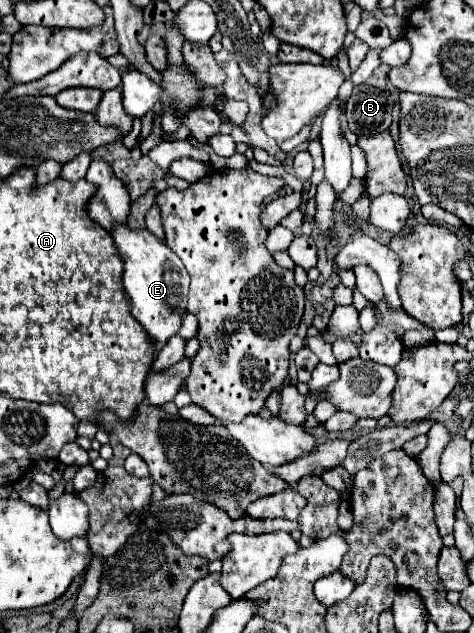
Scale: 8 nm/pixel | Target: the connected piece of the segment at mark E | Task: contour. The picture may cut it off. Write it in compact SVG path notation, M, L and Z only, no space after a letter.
M115 226L113 240L125 262L123 284L131 298L131 312L135 320L145 328L155 348L163 348L171 336L181 330L183 316L187 314L189 274L171 248L153 236L149 230L133 230L129 226Z

